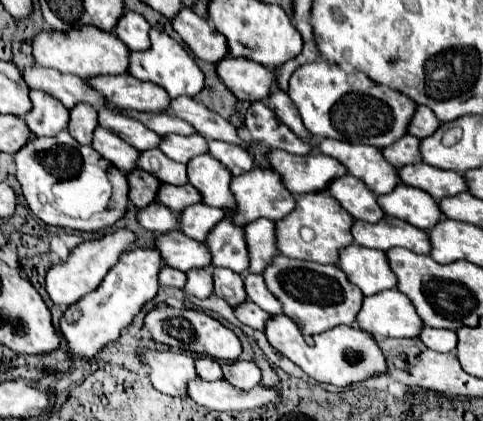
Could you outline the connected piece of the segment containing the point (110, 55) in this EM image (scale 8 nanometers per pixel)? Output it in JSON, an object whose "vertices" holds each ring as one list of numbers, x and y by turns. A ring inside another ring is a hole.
{"vertices":[[81,27,79,31,75,29,69,33,41,31,33,39,33,57,37,65,53,67,61,73,73,73,81,79,93,79,95,75,123,75,127,73,129,55,129,47,121,43,115,33,107,33,97,27]]}

